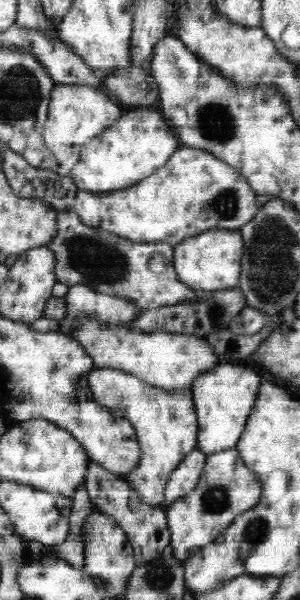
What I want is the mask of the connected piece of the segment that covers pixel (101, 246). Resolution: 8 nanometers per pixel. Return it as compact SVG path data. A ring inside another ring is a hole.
M72 210L59 211L57 236L47 245L56 255L57 282L68 286L82 284L108 296L130 300L140 310L192 302L196 292L184 284L173 265L173 248L165 243L140 243L121 239L83 223Z

